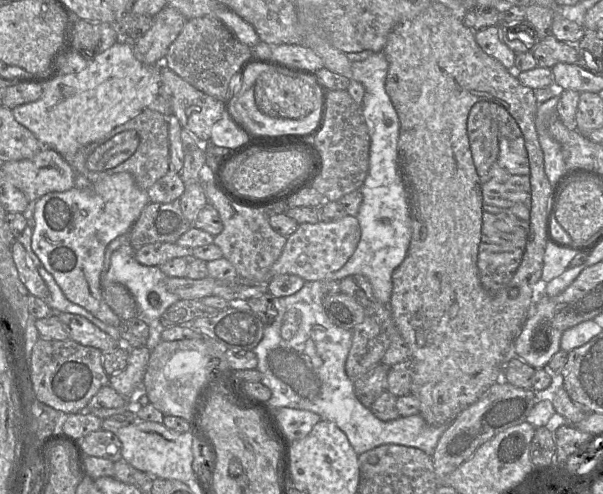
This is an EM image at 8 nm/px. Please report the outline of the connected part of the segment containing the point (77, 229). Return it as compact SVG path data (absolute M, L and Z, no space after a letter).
M129 172L108 175L84 189L52 191L34 202L33 251L71 302L110 326L118 327L122 320L102 295L104 253L112 240L130 230L149 202L147 191L137 186Z

